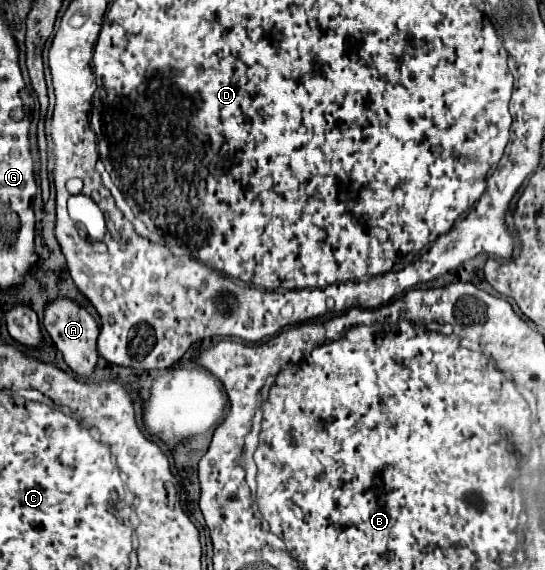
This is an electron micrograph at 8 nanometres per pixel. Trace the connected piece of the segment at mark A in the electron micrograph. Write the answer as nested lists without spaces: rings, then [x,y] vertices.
[[[56,297],[48,301],[44,309],[44,329],[52,337],[54,345],[58,351],[64,355],[66,365],[78,373],[78,375],[90,375],[96,367],[98,361],[98,351],[96,351],[96,339],[98,339],[98,321],[94,315],[90,315],[80,303],[68,299],[68,297]]]

